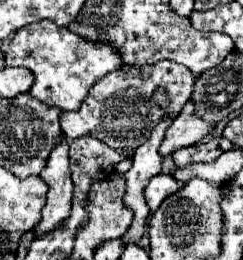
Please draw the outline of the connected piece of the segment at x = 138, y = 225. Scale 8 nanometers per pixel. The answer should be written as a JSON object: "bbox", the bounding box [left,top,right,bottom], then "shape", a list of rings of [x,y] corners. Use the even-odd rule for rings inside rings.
{"bbox":[122,115,172,243],"shape":[[[166,115],[160,119],[160,123],[154,127],[152,135],[146,139],[146,143],[142,143],[132,161],[134,165],[130,167],[130,171],[124,175],[126,177],[126,207],[134,209],[134,221],[130,225],[130,229],[126,231],[126,235],[122,235],[126,239],[126,243],[136,243],[142,235],[144,235],[144,227],[146,227],[146,217],[150,213],[150,209],[146,207],[142,189],[146,187],[146,181],[150,181],[150,177],[158,175],[162,169],[162,155],[160,155],[160,145],[164,141],[166,129],[172,125],[172,117]]]}

